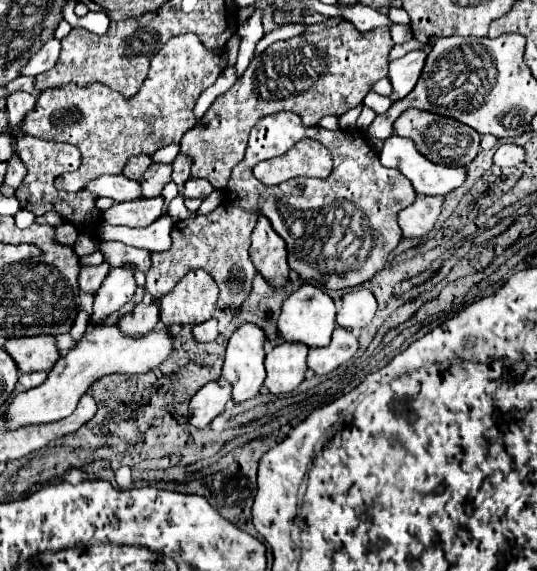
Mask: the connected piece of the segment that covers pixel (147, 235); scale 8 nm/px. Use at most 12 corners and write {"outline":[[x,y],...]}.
{"outline":[[161,216],[147,228],[101,220],[97,236],[151,252],[171,246],[173,220]]}

